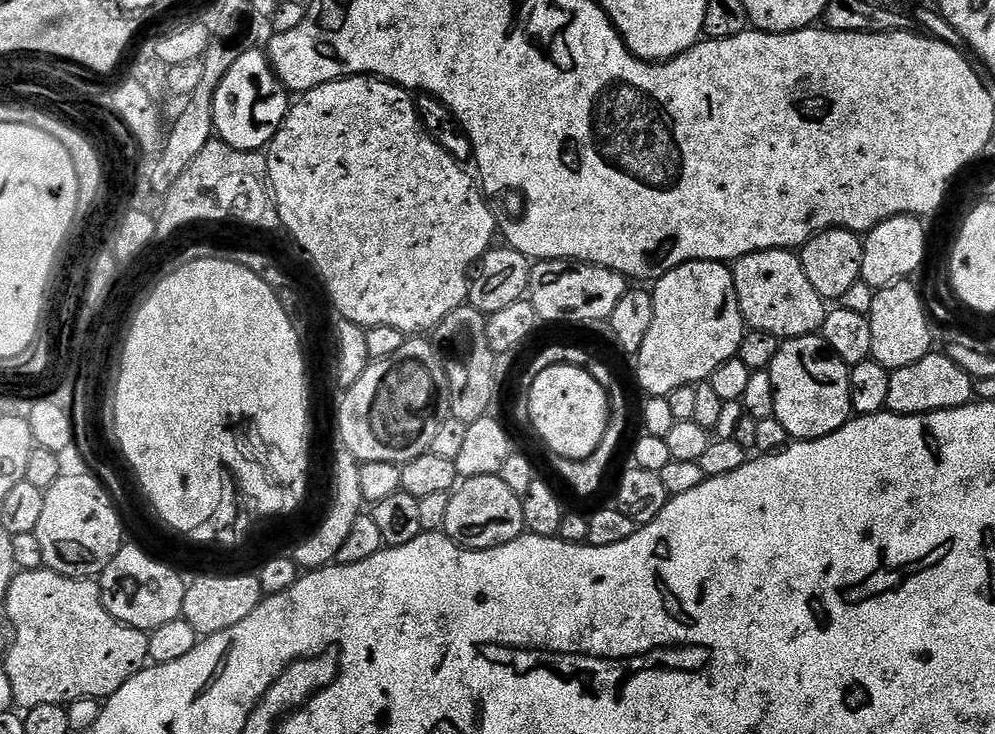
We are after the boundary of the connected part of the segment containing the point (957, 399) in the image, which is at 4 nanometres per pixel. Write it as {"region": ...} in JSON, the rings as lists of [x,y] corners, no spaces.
{"region":[[[933,350],[926,358],[910,362],[910,366],[890,371],[890,386],[886,397],[886,409],[895,416],[924,416],[928,412],[941,412],[961,408],[974,400],[974,381],[943,351]]]}

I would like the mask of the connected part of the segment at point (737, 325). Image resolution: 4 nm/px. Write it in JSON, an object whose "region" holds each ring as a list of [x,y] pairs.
{"region":[[[691,260],[670,270],[651,289],[654,302],[654,322],[646,333],[642,350],[634,357],[636,380],[648,396],[669,396],[678,386],[698,385],[711,381],[714,370],[722,362],[737,359],[746,331],[744,315],[738,306],[731,267],[718,260]]]}

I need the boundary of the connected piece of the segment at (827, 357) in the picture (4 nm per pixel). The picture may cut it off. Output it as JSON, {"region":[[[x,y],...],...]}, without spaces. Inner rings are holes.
{"region":[[[823,335],[799,336],[783,341],[767,371],[773,383],[773,416],[786,426],[793,441],[826,438],[853,419],[849,365],[844,364],[834,350],[830,350]]]}

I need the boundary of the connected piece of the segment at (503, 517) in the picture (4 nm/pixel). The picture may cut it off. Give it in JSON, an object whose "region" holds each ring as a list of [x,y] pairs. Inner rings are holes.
{"region":[[[469,476],[449,495],[444,535],[462,548],[493,548],[525,535],[522,498],[498,476]]]}

